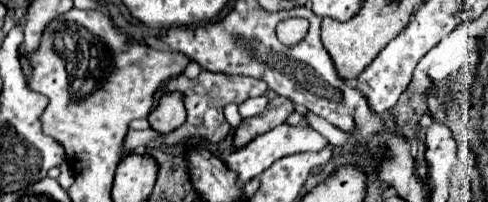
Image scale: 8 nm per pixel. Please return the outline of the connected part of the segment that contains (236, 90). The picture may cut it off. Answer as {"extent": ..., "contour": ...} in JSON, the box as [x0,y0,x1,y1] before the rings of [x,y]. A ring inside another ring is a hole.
{"extent":[124,71,267,155],"contour":[[[201,71],[195,79],[187,79],[185,75],[179,75],[175,79],[169,81],[169,91],[181,91],[185,95],[185,107],[187,107],[187,121],[175,129],[169,135],[161,135],[155,130],[149,128],[146,130],[128,130],[124,140],[124,150],[128,155],[137,147],[137,145],[147,145],[149,141],[161,141],[167,145],[181,145],[185,141],[189,141],[191,137],[201,137],[207,139],[211,143],[217,143],[221,139],[225,139],[229,135],[229,123],[223,117],[223,107],[227,103],[241,103],[249,97],[259,97],[267,91],[267,85],[263,81],[257,81],[253,77],[229,77],[225,73],[209,73],[209,71]]]}

